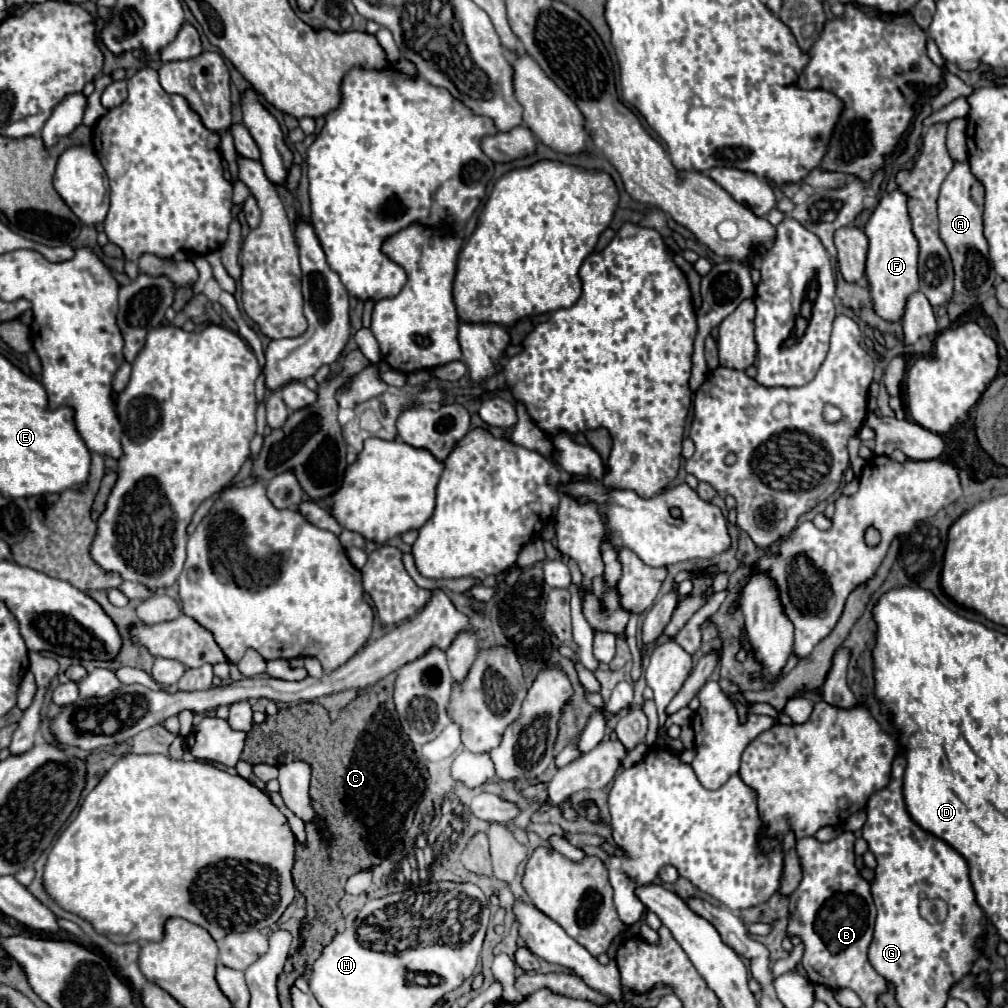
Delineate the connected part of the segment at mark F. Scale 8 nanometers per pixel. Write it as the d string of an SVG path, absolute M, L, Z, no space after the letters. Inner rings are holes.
M900 190L884 194L864 232L870 242L866 258L866 278L874 310L880 318L888 322L902 322L906 300L914 290L918 290L918 242L912 234L906 210L906 196Z

